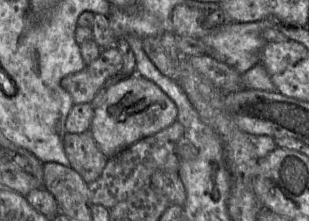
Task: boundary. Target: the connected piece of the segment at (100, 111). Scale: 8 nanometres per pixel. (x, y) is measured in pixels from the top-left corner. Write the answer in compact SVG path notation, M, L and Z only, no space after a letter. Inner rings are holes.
M134 74L106 87L105 98L94 109L89 130L101 152L111 158L137 141L168 127L177 120L177 111L175 103L155 83Z

